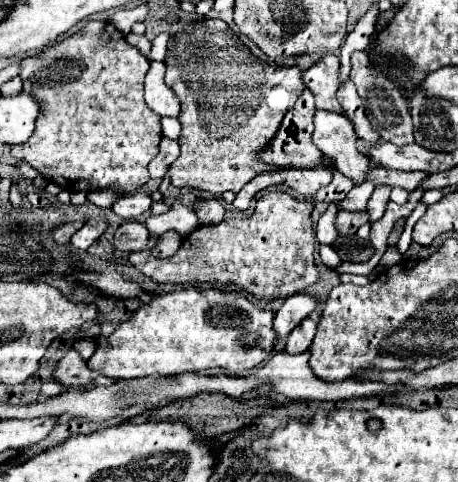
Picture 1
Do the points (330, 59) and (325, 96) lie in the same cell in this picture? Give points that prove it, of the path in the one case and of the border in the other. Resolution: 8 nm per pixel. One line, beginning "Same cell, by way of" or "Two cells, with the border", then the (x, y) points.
Same cell, by way of (332, 78)

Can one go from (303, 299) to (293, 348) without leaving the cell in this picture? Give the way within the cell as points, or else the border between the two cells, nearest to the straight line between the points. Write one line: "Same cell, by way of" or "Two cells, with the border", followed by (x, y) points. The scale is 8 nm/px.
Two cells, with the border (283, 341), (304, 318), (308, 317)

